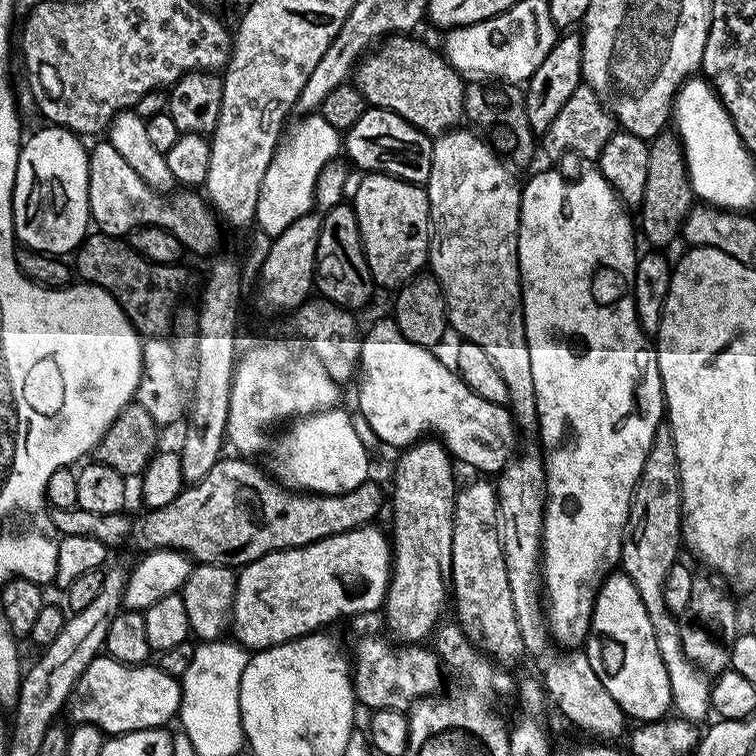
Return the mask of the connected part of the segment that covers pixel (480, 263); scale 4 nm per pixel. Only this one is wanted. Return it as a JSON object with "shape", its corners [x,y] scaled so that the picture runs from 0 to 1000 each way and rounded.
{"shape":[[[604,167],[594,173],[583,175],[571,188],[571,213],[569,214],[569,235],[563,245],[566,255],[566,294],[569,298],[569,316],[566,319],[566,349],[569,360],[575,369],[582,372],[582,378],[587,389],[587,402],[593,407],[593,427],[606,443],[614,448],[627,452],[627,458],[638,458],[638,463],[643,467],[643,474],[648,474],[648,479],[653,484],[653,489],[659,489],[659,495],[664,495],[664,505],[667,507],[667,522],[669,525],[669,536],[679,550],[679,557],[687,567],[687,575],[696,579],[713,578],[714,560],[712,558],[712,532],[706,521],[706,493],[701,489],[701,463],[696,452],[696,437],[693,435],[693,405],[690,401],[690,388],[688,385],[688,343],[685,341],[685,310],[688,308],[688,250],[689,239],[683,239],[683,233],[676,221],[665,217],[656,208],[656,201],[639,185],[623,168]]]}

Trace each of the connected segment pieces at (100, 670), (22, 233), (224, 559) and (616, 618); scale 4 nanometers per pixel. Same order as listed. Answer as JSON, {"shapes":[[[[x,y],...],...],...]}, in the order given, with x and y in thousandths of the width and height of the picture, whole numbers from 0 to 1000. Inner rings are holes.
{"shapes":[[[[134,865],[108,886],[108,897],[98,907],[95,921],[87,933],[89,946],[97,947],[101,958],[123,958],[130,960],[144,975],[160,974],[177,966],[193,966],[194,963],[216,963],[224,955],[234,951],[238,938],[238,899],[234,896],[220,892],[210,881],[193,878],[163,878],[149,868]]],[[[57,168],[38,185],[36,181],[26,197],[16,253],[16,306],[33,329],[49,336],[83,340],[85,333],[99,335],[119,307],[118,197],[112,187],[90,169]]],[[[306,602],[283,611],[272,632],[245,643],[230,664],[192,676],[176,698],[164,677],[119,680],[119,675],[102,671],[67,671],[67,693],[81,710],[130,712],[130,717],[148,728],[175,704],[175,714],[187,731],[228,725],[259,746],[321,749],[358,730],[398,725],[433,709],[491,694],[507,672],[509,676],[509,647],[507,651],[491,638],[446,656],[393,653],[372,643],[358,628],[354,631],[332,607]]],[[[806,759],[790,780],[775,866],[780,881],[786,881],[786,892],[791,892],[796,907],[807,913],[807,923],[817,929],[827,948],[858,955],[877,954],[885,946],[889,937],[886,897],[881,893],[881,881],[876,881],[870,849],[865,849],[860,812],[854,812],[854,802],[849,802],[849,791],[844,791],[844,780],[839,780],[839,770],[833,770],[831,762]]]]}

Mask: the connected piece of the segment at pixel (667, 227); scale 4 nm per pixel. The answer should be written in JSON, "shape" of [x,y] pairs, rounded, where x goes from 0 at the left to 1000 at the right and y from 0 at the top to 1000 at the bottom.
{"shape":[[[880,172],[858,189],[857,224],[854,225],[854,257],[844,272],[844,302],[852,306],[861,327],[877,329],[889,316],[898,313],[902,307],[905,287],[910,276],[917,274],[918,261],[915,243],[910,238],[910,218],[905,210],[905,192],[893,173]]]}

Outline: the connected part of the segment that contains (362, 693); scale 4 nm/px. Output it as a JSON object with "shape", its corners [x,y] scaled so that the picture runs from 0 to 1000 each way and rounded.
{"shape":[[[481,841],[472,849],[471,869],[463,873],[466,914],[471,917],[472,927],[480,935],[483,931],[487,939],[520,937],[532,942],[546,929],[581,917],[585,878],[573,858],[566,854],[529,854],[524,858],[525,853],[513,847],[503,841]]]}

